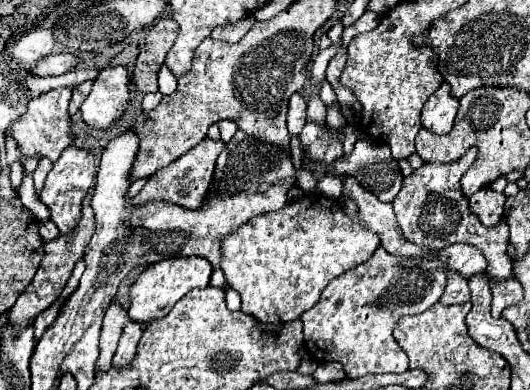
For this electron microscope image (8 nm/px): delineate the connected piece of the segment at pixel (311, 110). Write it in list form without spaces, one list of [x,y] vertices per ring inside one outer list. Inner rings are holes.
[[[312,95],[308,101],[308,121],[314,121],[318,125],[326,125],[324,117],[326,117],[326,105],[320,101],[318,95]]]

